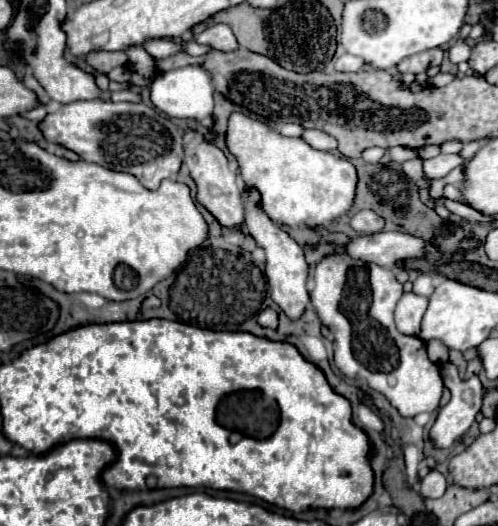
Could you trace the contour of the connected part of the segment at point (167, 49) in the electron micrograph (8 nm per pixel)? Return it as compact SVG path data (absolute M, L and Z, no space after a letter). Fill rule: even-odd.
M151 39L149 43L145 43L143 47L151 57L155 59L167 59L171 55L175 55L177 51L183 51L185 47L181 43L173 43L173 41L161 41L161 39Z

